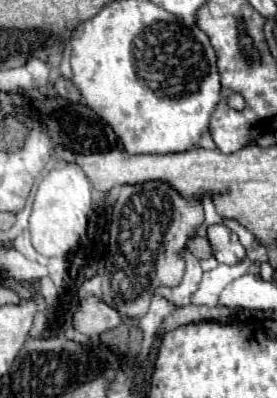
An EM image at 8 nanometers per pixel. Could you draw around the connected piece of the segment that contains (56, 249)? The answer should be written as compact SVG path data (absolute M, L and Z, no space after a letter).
M62 164L50 170L34 196L34 206L30 214L30 236L32 246L42 256L64 256L70 248L80 242L80 236L86 232L88 214L92 210L92 186L88 186L88 178L84 170L76 164Z

